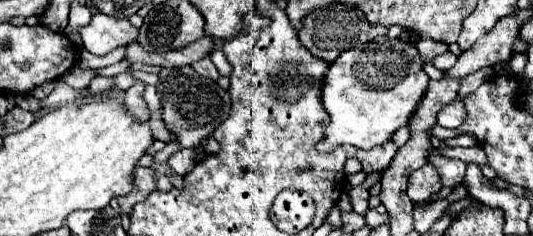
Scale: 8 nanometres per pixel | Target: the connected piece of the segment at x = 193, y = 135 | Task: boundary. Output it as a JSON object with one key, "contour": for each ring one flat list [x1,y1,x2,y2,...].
{"contour":[[191,67,161,69,157,93,163,105,165,127,177,135,177,141,181,143,181,147,199,147,201,139,209,137,231,111,229,93,221,89,215,81,205,79,199,73,195,73]]}

